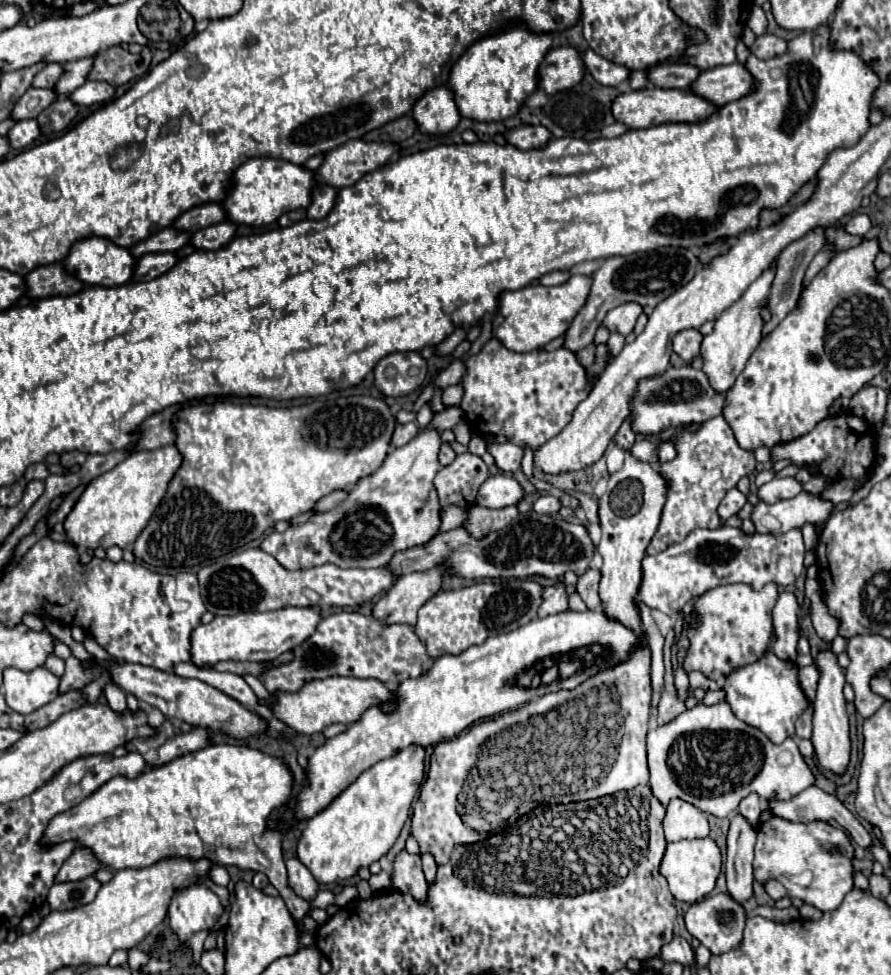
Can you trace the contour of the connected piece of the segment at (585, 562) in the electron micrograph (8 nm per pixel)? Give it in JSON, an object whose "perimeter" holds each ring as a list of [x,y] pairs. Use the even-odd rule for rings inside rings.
{"perimeter":[[[527,511],[521,513],[517,519],[513,519],[505,529],[491,533],[479,541],[469,537],[463,527],[457,527],[445,535],[435,535],[425,545],[395,553],[395,557],[387,567],[395,575],[405,575],[411,571],[431,569],[447,557],[449,573],[457,573],[467,579],[529,577],[529,575],[543,575],[555,579],[561,577],[565,571],[575,571],[577,575],[585,573],[589,569],[593,549],[595,545],[589,539],[583,525],[569,523],[561,517],[555,519],[549,515],[537,515],[535,511]]]}

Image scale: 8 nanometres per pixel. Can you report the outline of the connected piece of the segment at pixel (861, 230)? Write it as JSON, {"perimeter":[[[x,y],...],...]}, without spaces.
{"perimeter":[[[855,213],[845,225],[845,231],[849,231],[849,235],[865,235],[869,229],[871,229],[871,219],[865,213]]]}

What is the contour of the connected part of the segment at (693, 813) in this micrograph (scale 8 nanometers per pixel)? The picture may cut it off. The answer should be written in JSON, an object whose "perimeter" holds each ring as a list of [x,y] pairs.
{"perimeter":[[[673,799],[667,805],[667,815],[663,819],[665,839],[669,843],[681,839],[701,839],[709,835],[709,821],[703,811],[693,807],[683,799]]]}

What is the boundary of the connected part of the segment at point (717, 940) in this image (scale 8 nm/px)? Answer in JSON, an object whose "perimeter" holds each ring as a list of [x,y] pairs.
{"perimeter":[[[725,893],[711,895],[689,907],[689,911],[685,913],[685,925],[687,925],[687,931],[701,945],[705,945],[713,955],[719,955],[719,953],[739,947],[739,943],[743,939],[743,927],[745,927],[745,909]]]}

